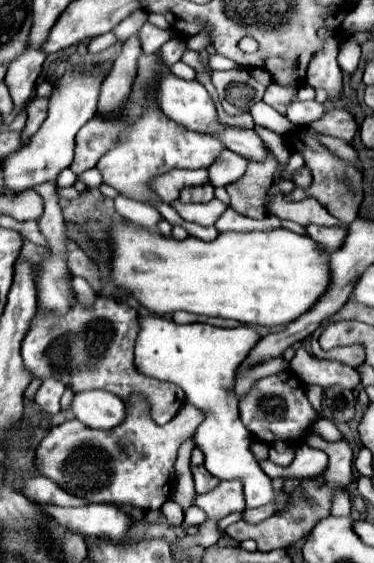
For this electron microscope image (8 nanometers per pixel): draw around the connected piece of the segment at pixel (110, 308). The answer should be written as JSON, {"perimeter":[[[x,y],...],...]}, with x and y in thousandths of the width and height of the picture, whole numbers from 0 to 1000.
{"perimeter":[[[262,529],[246,551],[225,551],[203,540],[171,565],[144,568],[123,561],[86,572],[59,607],[59,636],[91,671],[123,675],[128,668],[144,668],[198,700],[267,689],[348,714],[348,703],[369,696],[380,710],[396,714],[406,746],[439,757],[487,725],[497,703],[487,689],[380,668],[358,657],[358,607],[369,590],[369,554],[348,540]]]}

